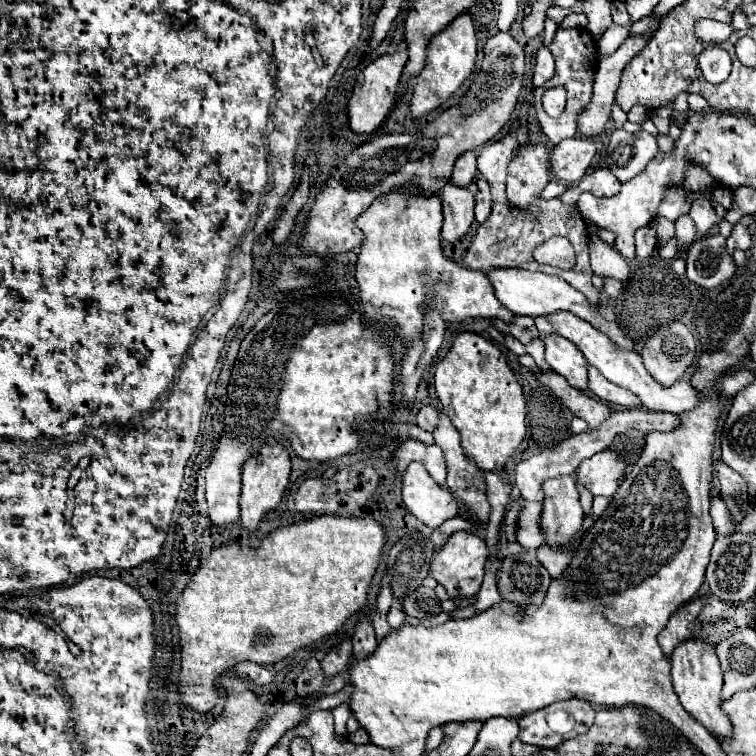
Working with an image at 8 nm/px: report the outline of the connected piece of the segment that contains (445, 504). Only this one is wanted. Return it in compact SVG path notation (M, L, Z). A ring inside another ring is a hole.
M411 462L403 476L403 502L413 516L433 530L459 514L455 496L447 488L435 484L419 462Z

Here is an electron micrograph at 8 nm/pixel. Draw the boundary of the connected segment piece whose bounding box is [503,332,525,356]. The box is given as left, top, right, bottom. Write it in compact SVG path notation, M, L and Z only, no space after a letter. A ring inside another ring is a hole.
M503 332L503 338L505 338L505 346L507 346L507 350L511 350L511 352L517 354L517 356L525 354L525 346L523 346L517 338L513 338L509 332Z

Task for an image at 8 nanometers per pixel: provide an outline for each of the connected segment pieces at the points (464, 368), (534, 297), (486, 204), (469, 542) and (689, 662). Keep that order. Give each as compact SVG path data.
M469 332L459 334L455 338L451 350L447 352L447 356L437 364L435 388L437 388L437 396L439 396L447 416L451 418L453 426L461 434L461 448L463 448L465 456L469 460L473 460L477 464L477 468L481 468L481 470L501 472L505 468L507 458L515 452L515 448L525 438L527 410L525 410L525 398L523 398L521 384L517 382L515 374L507 366L507 360L503 358L498 346L480 334L469 334Z
M509 268L509 270L493 270L487 272L493 288L495 288L495 296L499 298L499 302L509 308L511 312L515 312L515 316L543 316L543 314L555 314L555 312L571 312L575 316L579 316L581 320L587 320L593 328L597 328L599 332L603 332L617 348L621 350L635 350L635 342L619 328L617 322L617 314L611 306L603 306L603 304L589 304L589 300L575 288L571 288L563 278L559 276L549 276L549 274L541 274L541 272L529 272L529 270L517 270L517 268Z
M477 176L477 192L475 192L475 220L483 224L491 214L491 192L489 184L483 176Z
M455 532L431 562L431 576L447 590L449 598L475 596L483 582L483 566L487 562L487 544L471 532Z
M693 638L685 640L683 644L677 644L677 648L671 654L671 676L673 676L673 688L679 696L681 706L695 718L699 720L709 732L717 736L729 736L731 724L725 712L719 710L721 706L721 686L723 686L723 674L719 668L719 660L715 654L715 648L705 642L703 638Z

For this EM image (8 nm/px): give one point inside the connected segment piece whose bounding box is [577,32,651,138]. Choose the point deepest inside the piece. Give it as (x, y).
(591, 122)

